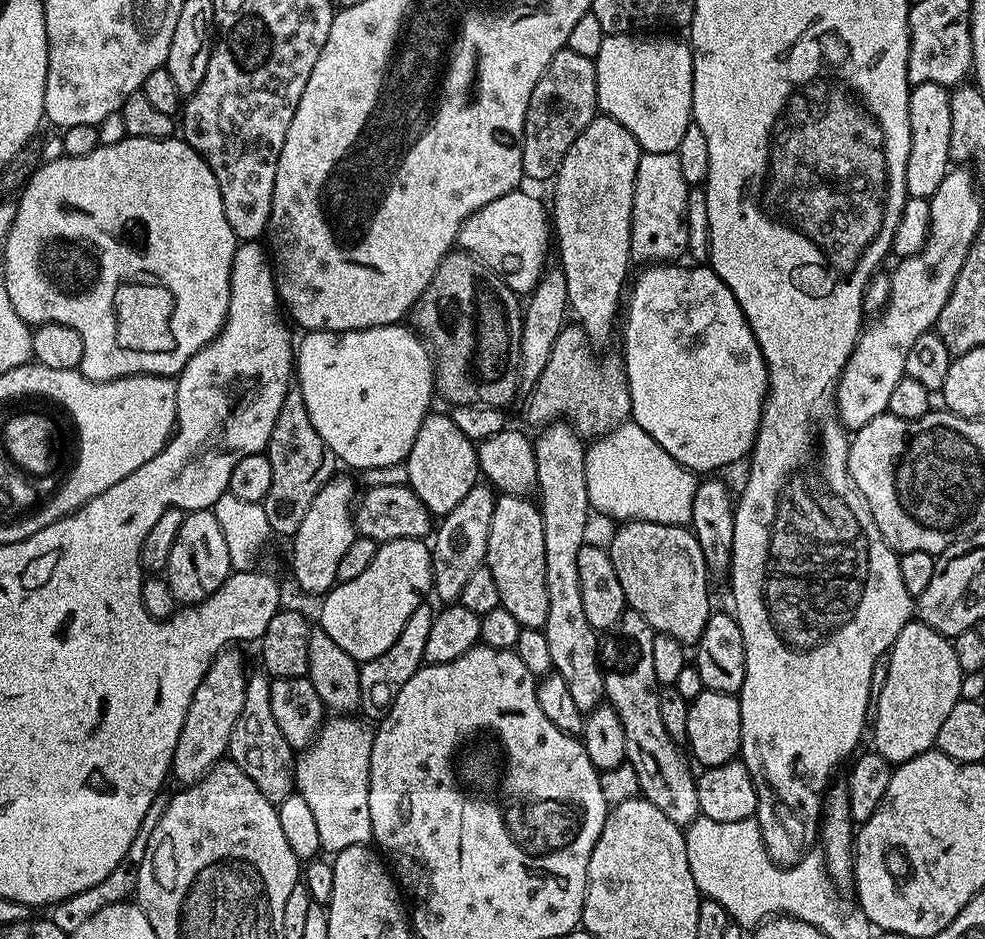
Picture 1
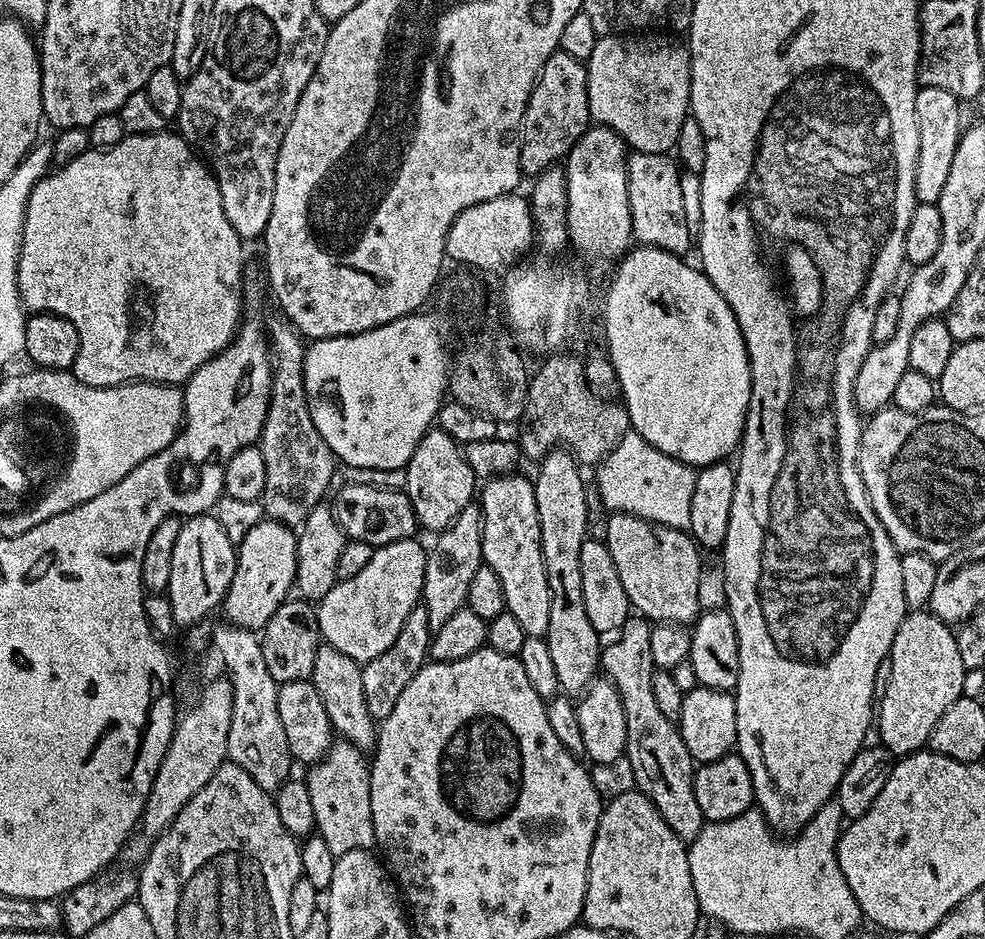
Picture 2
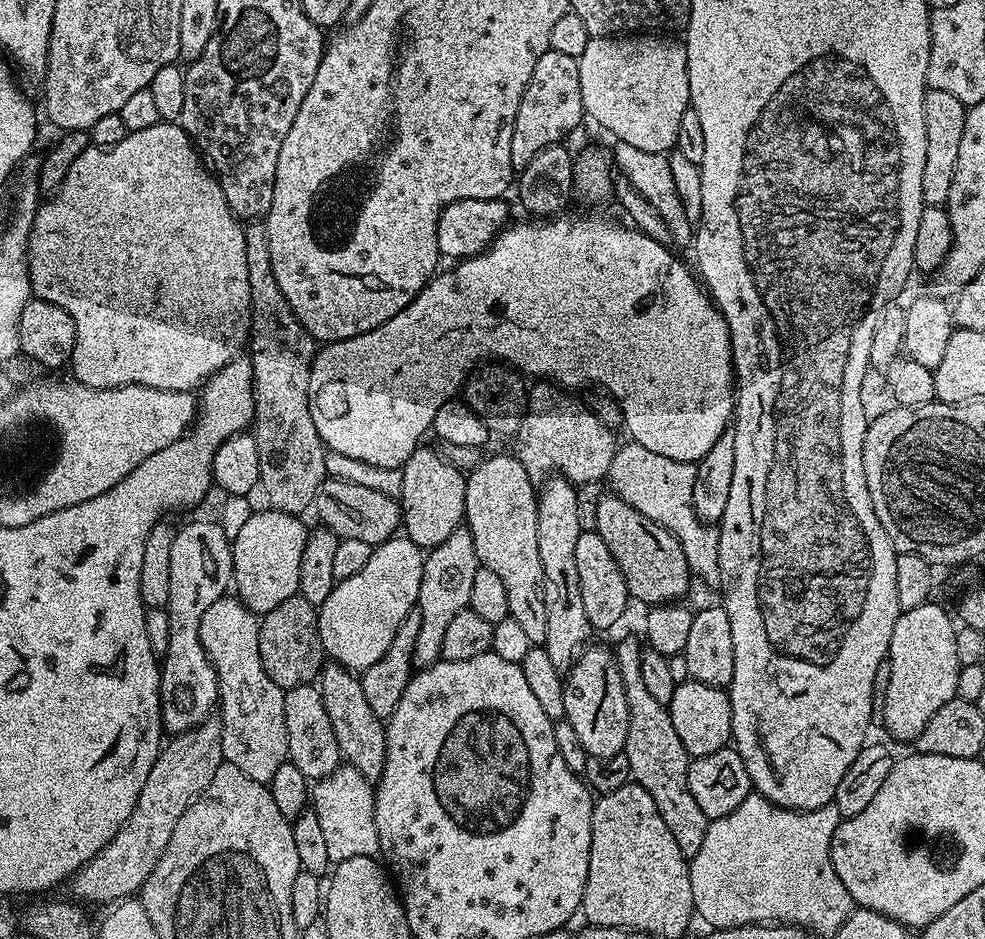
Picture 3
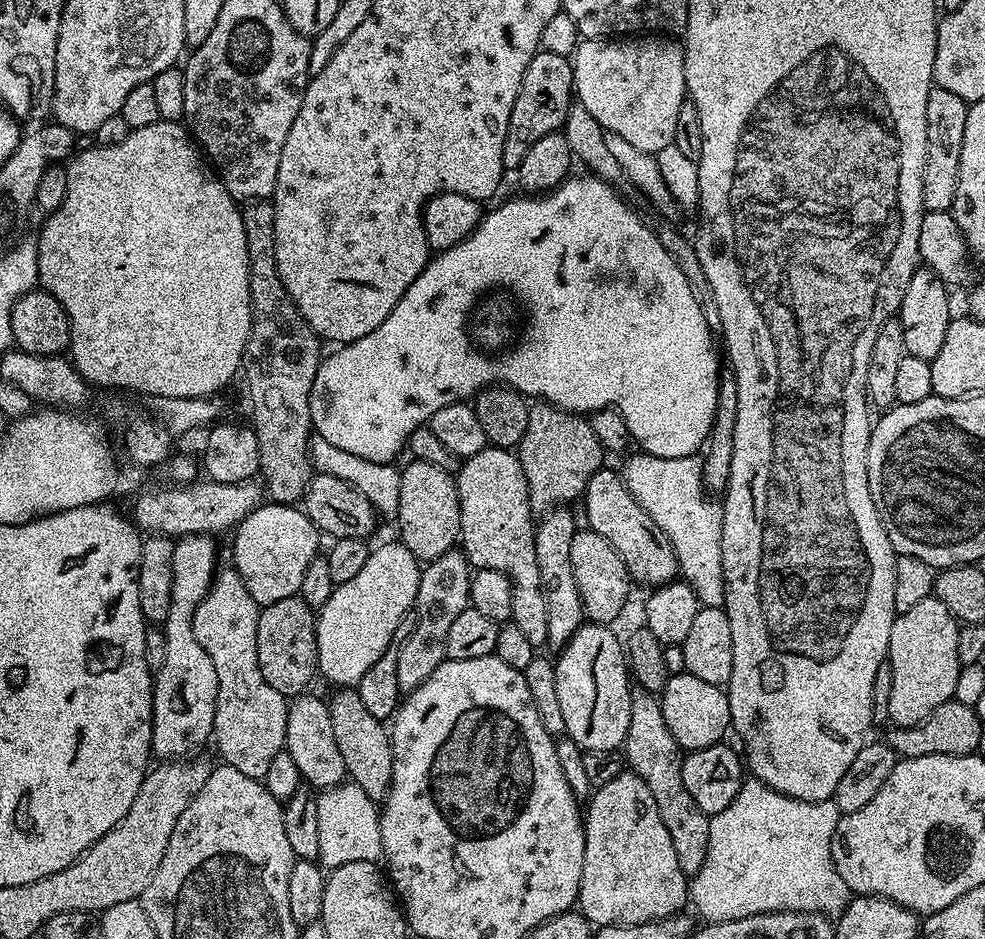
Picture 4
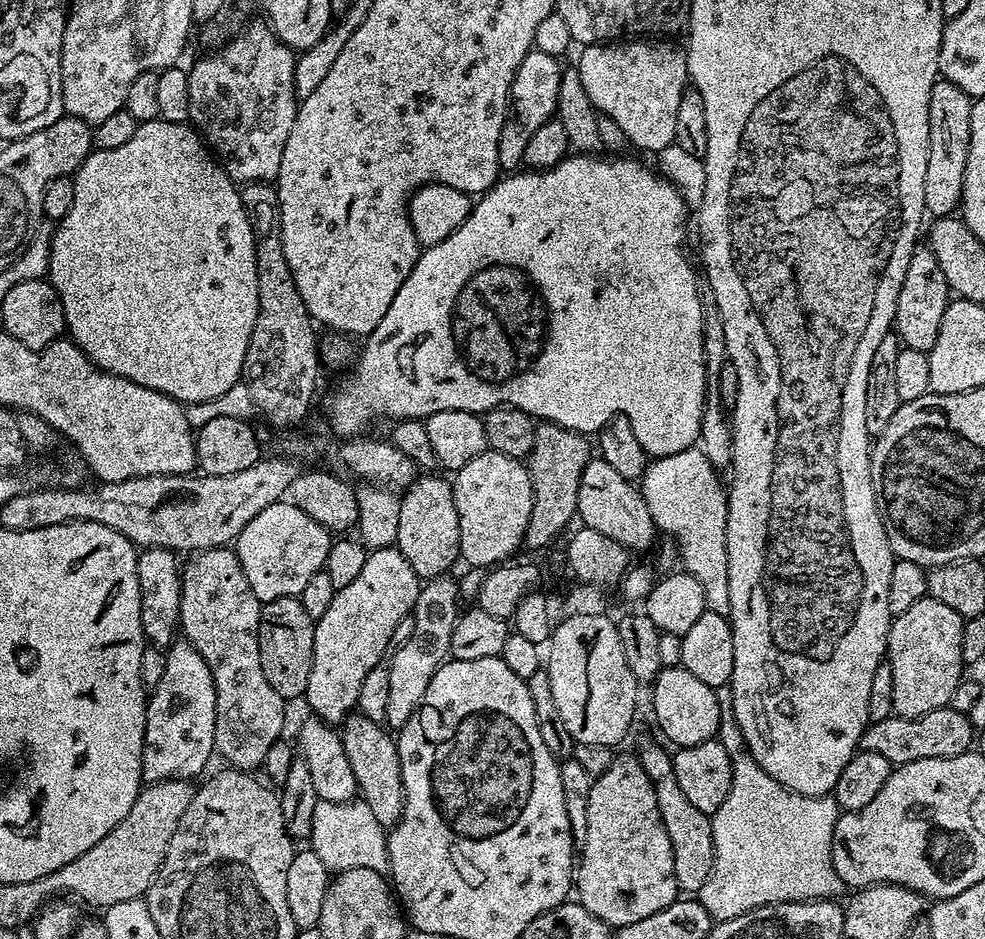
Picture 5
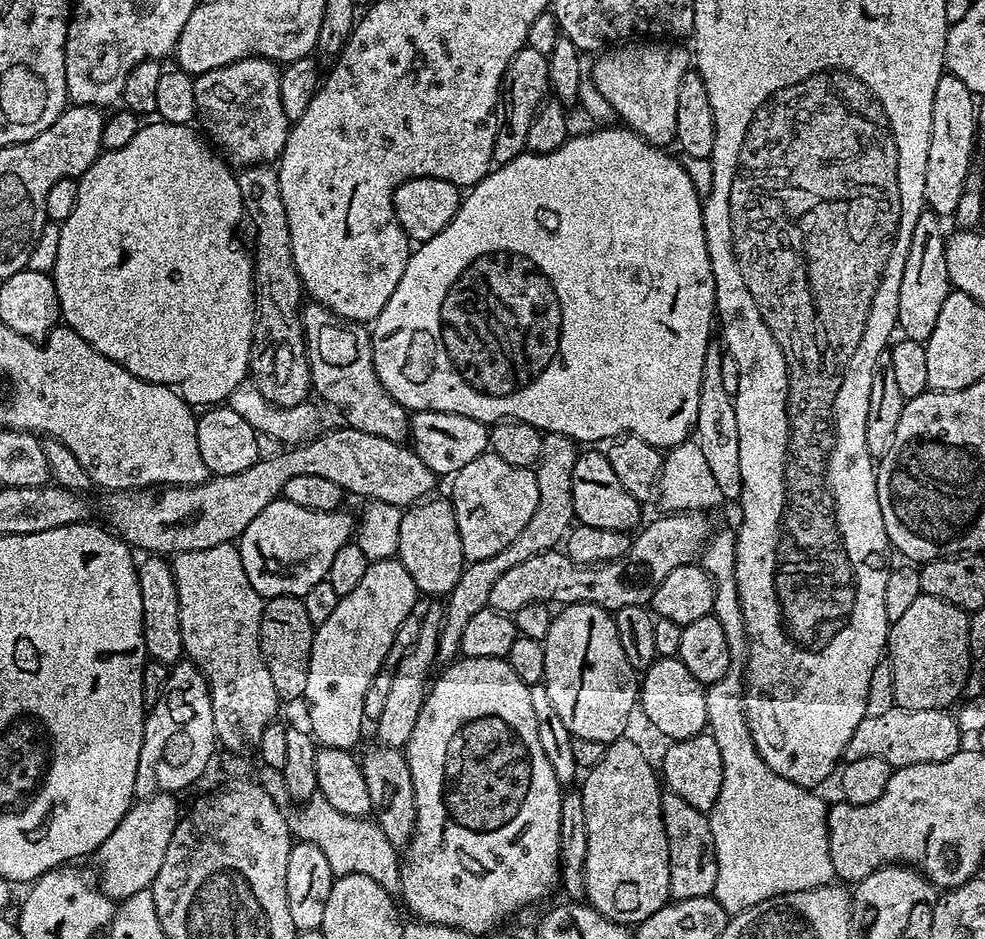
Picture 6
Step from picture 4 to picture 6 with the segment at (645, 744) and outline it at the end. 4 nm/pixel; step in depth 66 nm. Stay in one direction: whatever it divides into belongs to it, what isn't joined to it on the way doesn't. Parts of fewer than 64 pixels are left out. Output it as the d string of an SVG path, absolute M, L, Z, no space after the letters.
M665 791L660 797L662 822L666 830L666 842L670 850L670 890L672 900L685 900L695 896L711 896L718 882L718 858L714 850L714 834L710 822L702 810L694 810L690 802L678 798L678 794Z

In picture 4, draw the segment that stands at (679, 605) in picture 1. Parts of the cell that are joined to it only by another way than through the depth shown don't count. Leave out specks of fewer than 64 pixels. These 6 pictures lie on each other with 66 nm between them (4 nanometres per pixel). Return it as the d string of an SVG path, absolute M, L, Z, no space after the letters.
M605 466L599 468L590 478L582 497L584 504L584 516L588 519L587 527L591 531L602 534L628 567L628 575L632 577L637 585L648 584L647 586L659 586L662 584L673 583L677 579L680 567L674 554L674 546L666 534L662 534L662 526L634 502L634 494L622 479L619 471L611 472L611 467Z

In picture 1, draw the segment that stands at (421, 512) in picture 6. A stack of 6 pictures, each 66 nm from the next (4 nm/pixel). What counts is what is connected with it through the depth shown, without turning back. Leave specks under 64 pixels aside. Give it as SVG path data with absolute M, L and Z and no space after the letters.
M433 411L422 422L418 438L406 461L408 466L408 487L418 494L426 510L436 518L443 518L462 502L462 498L473 495L472 488L480 476L480 463L476 457L477 445L458 426L454 426L451 415Z

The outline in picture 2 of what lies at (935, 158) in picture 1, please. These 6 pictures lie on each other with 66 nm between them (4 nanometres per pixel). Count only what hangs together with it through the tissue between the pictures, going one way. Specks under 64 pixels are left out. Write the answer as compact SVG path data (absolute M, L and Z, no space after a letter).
M938 86L917 87L914 110L918 118L918 162L914 174L914 190L917 204L939 205L946 177L950 175L950 165L954 163L954 150L962 131L960 124L962 101L950 90L938 90Z

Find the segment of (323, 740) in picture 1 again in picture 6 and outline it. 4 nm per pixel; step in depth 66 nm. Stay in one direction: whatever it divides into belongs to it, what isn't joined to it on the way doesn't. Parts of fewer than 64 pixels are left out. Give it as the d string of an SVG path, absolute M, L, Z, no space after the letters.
M318 794L303 801L297 808L300 809L288 816L293 837L305 844L318 846L326 862L330 862L333 877L366 874L366 878L374 878L374 882L381 884L386 891L399 893L402 860L390 838L386 838L386 834L382 834L376 825L375 819L342 814L342 810L334 810L334 806L330 806L330 802Z

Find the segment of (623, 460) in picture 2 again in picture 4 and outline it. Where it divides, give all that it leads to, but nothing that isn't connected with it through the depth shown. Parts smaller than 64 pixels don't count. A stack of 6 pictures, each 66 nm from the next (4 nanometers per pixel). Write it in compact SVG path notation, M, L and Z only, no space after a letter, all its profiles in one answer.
M643 450L637 451L637 456L632 456L622 467L624 485L634 494L634 502L662 526L662 534L670 538L674 546L676 561L680 567L679 575L683 583L694 590L697 600L705 608L723 608L726 598L724 585L724 571L722 570L722 518L724 509L719 499L713 498L704 490L702 482L701 457L693 454L682 458L658 458Z

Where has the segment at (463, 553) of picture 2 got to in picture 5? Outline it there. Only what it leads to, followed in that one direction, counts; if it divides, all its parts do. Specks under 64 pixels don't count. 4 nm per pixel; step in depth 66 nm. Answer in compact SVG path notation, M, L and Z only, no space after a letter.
M448 574L436 576L421 587L410 613L414 618L414 631L400 648L387 657L390 691L386 702L386 724L389 729L399 730L410 722L410 714L414 714L422 698L426 698L430 678L434 678L434 674L438 674L440 667L447 664L451 657L450 634L454 634L456 618L462 611L460 585L452 578Z

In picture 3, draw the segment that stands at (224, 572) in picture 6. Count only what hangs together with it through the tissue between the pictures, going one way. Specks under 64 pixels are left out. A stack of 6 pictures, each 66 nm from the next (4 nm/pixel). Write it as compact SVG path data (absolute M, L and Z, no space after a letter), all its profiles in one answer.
M225 594L210 606L210 610L206 610L206 614L202 614L200 641L208 651L208 659L216 671L216 681L220 683L218 719L225 761L238 766L246 778L267 785L278 766L289 763L288 739L285 689L270 682L270 674L262 670L262 654L258 654L259 629L257 613L250 611L235 595Z

